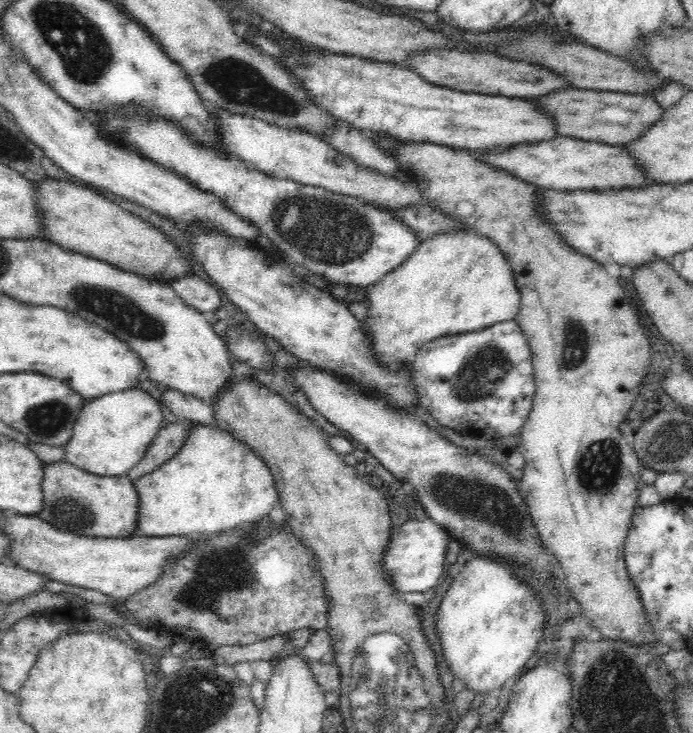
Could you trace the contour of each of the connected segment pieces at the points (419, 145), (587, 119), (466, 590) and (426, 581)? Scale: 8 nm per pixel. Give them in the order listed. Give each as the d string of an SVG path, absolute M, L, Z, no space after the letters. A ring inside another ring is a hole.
M372 134L372 137L375 137L378 146L383 146L385 150L391 152L403 169L413 176L413 180L417 182L417 187L423 192L423 195L432 207L440 208L440 211L464 224L468 230L473 230L478 235L491 239L499 247L499 250L504 253L521 298L520 310L513 319L520 325L524 337L527 339L535 376L533 405L527 421L523 424L523 428L518 434L518 447L525 460L523 475L518 480L518 490L523 495L533 523L539 532L539 540L543 543L543 547L548 549L558 559L558 568L561 571L562 580L566 584L566 588L572 590L575 600L582 607L586 616L588 616L590 624L602 632L603 638L617 639L660 652L662 649L658 647L658 639L656 639L659 637L659 634L654 633L652 627L648 625L648 617L646 617L646 613L642 609L642 601L640 601L640 597L638 597L638 593L636 593L636 589L634 589L634 585L632 585L632 581L628 577L628 571L626 571L624 566L623 548L628 528L630 528L630 520L634 514L634 509L638 505L638 494L640 494L640 486L642 484L640 476L642 462L637 457L634 447L630 446L630 443L628 444L626 439L624 439L619 426L626 418L640 392L642 381L648 374L650 354L652 352L650 344L648 344L648 340L644 337L642 328L638 324L636 310L628 302L628 296L625 294L624 287L618 283L618 279L609 276L605 266L600 265L586 255L580 255L580 253L571 250L564 243L564 240L557 236L557 233L551 228L551 223L543 222L539 218L539 200L538 193L536 193L536 185L512 177L510 173L494 168L484 163L482 159L476 159L476 156L471 151L427 142L404 143L392 139L392 137L376 134ZM462 201L469 202L474 207L474 212L470 216L466 216L466 218L459 215L456 210L457 205Z
M574 86L556 90L548 96L544 94L534 102L538 104L538 108L546 110L546 113L552 116L556 134L614 146L628 144L638 138L644 130L655 124L656 120L660 120L665 111L650 94L584 90Z
M478 555L466 563L460 574L451 582L438 612L434 618L434 629L441 646L445 667L453 676L457 688L465 689L477 695L489 695L494 691L501 692L506 684L515 680L516 674L536 650L542 640L546 626L546 610L540 606L536 592L521 584L512 575L513 568L500 559L488 555Z
M420 516L420 520L408 520L402 526L392 527L388 544L384 546L380 558L384 577L394 585L396 592L424 592L436 586L444 570L444 554L450 540L448 531L436 525L428 516Z

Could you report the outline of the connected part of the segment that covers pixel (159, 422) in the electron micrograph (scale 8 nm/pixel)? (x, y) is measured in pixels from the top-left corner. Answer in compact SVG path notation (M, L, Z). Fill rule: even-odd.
M126 389L85 401L70 440L64 445L66 462L96 476L122 476L146 454L164 425L162 404L148 392Z

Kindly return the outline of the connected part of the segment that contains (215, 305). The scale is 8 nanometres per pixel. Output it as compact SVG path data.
M192 274L178 279L172 278L167 283L188 306L197 308L208 320L214 310L220 308L223 300L221 291L198 276Z

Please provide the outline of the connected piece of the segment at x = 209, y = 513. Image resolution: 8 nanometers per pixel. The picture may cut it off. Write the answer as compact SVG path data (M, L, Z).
M194 424L187 441L170 461L137 478L133 484L138 493L134 534L149 537L196 535L196 532L208 534L230 531L236 527L246 528L266 518L272 509L280 506L278 490L265 460L218 426Z

